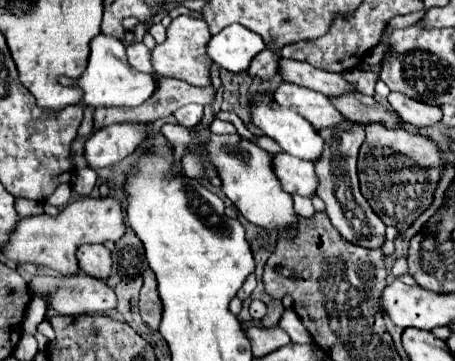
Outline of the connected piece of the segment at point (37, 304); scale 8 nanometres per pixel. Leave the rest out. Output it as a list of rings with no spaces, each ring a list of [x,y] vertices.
[[[32,294],[30,302],[28,302],[28,308],[24,312],[24,322],[22,322],[22,330],[26,334],[36,334],[36,326],[46,318],[46,310],[48,310],[48,302],[38,296],[38,294]]]

